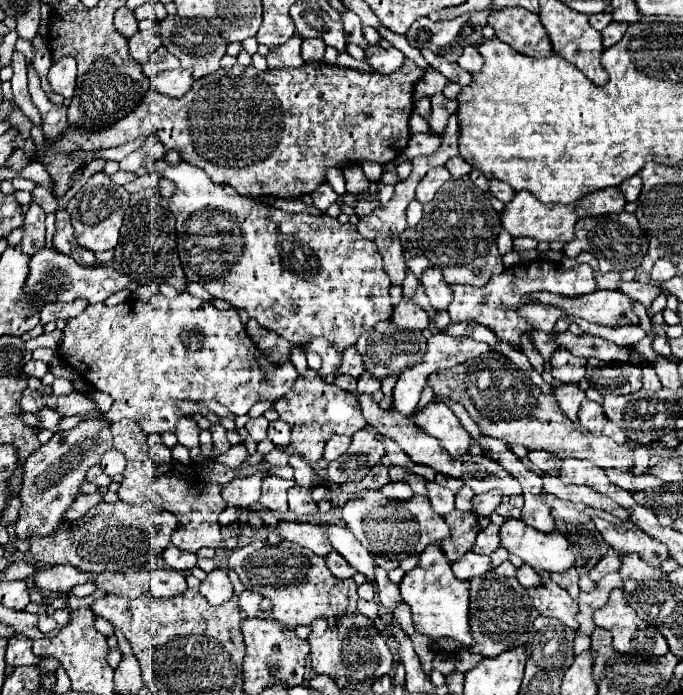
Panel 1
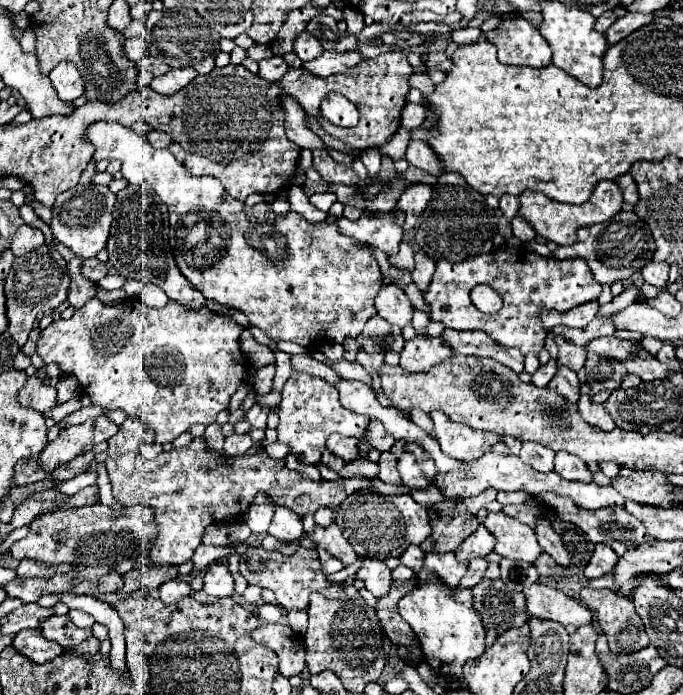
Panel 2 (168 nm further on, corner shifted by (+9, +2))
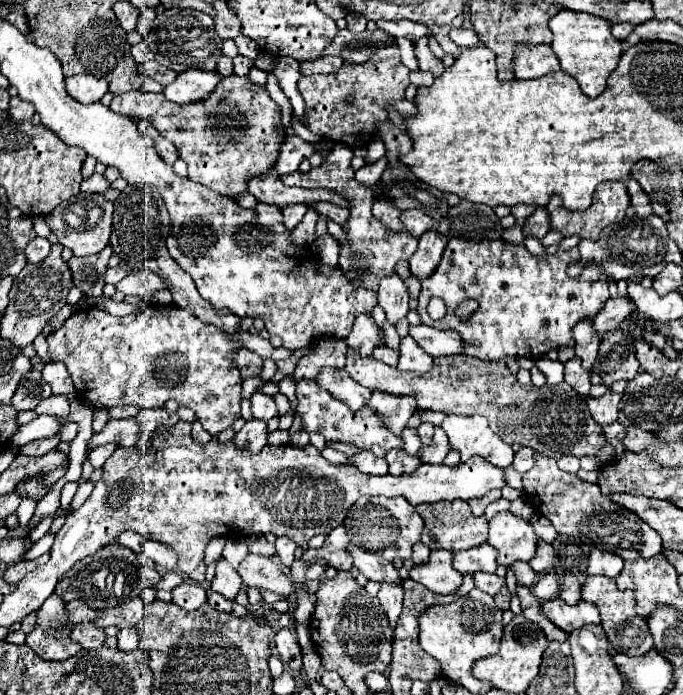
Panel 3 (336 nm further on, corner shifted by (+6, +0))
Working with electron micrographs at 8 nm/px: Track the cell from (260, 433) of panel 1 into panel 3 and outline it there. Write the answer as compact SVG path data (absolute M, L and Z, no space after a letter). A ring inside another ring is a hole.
M256 391L250 397L252 403L252 415L254 419L262 419L262 421L270 421L274 417L278 417L278 407L274 403L274 399L270 395L264 395L262 391Z

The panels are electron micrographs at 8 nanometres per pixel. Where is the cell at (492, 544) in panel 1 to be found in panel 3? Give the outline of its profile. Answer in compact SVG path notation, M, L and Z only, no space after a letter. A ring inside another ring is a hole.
M482 543L480 547L472 547L466 551L454 553L454 567L460 573L494 573L496 571L496 551L488 543Z

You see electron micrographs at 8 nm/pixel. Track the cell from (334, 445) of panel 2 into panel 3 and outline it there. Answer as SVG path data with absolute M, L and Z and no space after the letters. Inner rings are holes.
M360 449L358 453L354 453L352 457L348 457L348 463L358 467L362 473L372 473L372 475L384 475L388 473L388 463L386 459L376 457L372 451L368 449Z

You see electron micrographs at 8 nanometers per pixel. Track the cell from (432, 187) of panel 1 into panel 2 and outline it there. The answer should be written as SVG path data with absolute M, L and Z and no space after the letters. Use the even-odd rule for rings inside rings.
M417 183L411 185L399 199L397 209L401 213L405 213L405 223L403 223L403 231L411 231L417 223L417 217L423 213L423 209L427 207L427 201L431 199L431 187Z

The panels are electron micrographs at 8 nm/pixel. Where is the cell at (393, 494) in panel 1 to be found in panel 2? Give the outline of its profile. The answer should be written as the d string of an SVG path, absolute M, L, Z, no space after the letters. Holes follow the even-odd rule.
M387 451L381 453L379 459L379 475L377 475L383 483L391 483L391 485L401 485L401 477L397 471L397 459Z

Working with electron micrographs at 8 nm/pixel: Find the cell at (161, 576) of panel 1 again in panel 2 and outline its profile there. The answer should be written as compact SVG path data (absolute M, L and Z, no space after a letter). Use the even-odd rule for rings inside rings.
M173 579L173 581L163 583L159 587L159 593L161 593L161 601L175 603L175 601L181 601L183 597L187 597L191 593L191 587L189 587L189 583L185 583L181 579Z

